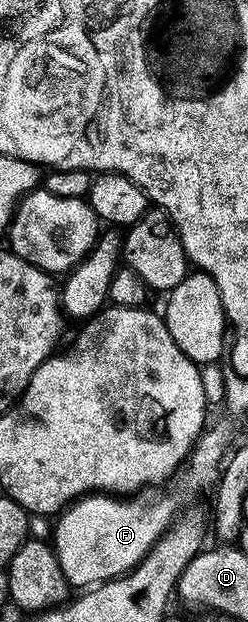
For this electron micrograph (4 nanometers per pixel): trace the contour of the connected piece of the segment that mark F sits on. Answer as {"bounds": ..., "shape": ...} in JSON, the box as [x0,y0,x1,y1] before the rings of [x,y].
{"bounds":[52,488,179,588],"shape":[[[146,488],[127,497],[90,493],[65,508],[55,520],[52,546],[66,582],[75,588],[92,587],[133,570],[179,514],[177,501],[160,492]]]}

